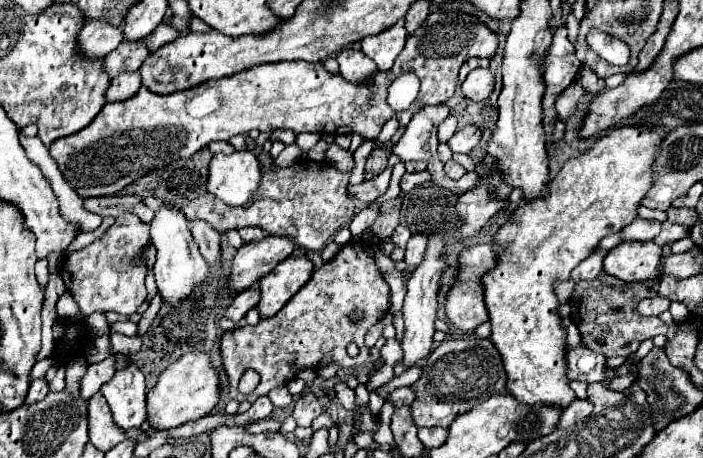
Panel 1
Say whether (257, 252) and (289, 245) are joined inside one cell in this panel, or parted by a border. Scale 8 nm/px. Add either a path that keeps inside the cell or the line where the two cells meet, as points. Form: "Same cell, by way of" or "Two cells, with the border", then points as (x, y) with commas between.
Same cell, by way of (264, 253)

